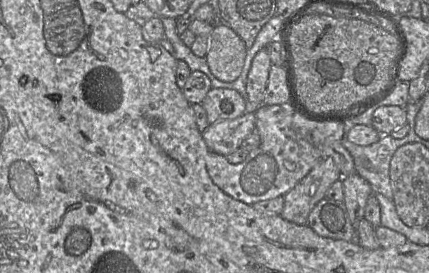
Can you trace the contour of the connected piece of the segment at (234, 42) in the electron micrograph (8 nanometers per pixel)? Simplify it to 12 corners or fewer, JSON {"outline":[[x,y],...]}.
{"outline":[[225,23],[214,24],[205,56],[220,81],[241,74],[247,49]]}

